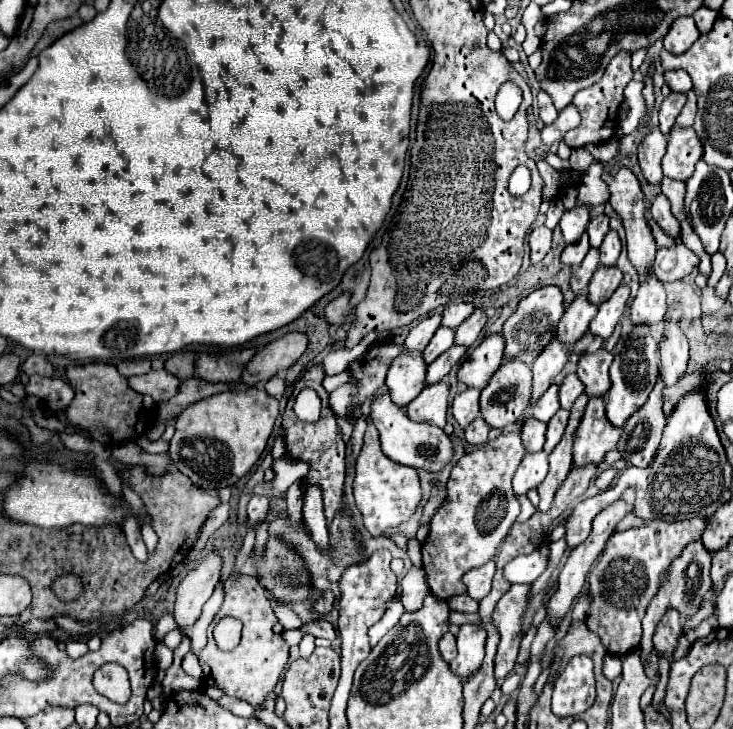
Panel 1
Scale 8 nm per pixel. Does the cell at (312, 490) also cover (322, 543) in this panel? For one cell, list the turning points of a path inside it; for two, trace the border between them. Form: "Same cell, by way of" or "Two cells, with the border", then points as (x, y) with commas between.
Same cell, by way of (318, 517)

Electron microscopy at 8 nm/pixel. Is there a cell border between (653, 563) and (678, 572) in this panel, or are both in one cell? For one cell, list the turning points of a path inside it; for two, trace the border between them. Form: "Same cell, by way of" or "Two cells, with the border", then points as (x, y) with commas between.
Two cells, with the border (648, 604), (651, 602), (652, 596), (656, 595), (660, 582), (664, 580), (666, 570), (670, 567), (671, 561), (676, 559), (689, 543), (700, 540)

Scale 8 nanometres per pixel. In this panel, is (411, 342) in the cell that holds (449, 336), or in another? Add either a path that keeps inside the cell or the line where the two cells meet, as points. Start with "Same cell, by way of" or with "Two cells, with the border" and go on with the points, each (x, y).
Two cells, with the border (423, 352), (429, 341), (433, 338), (435, 331), (441, 326)

